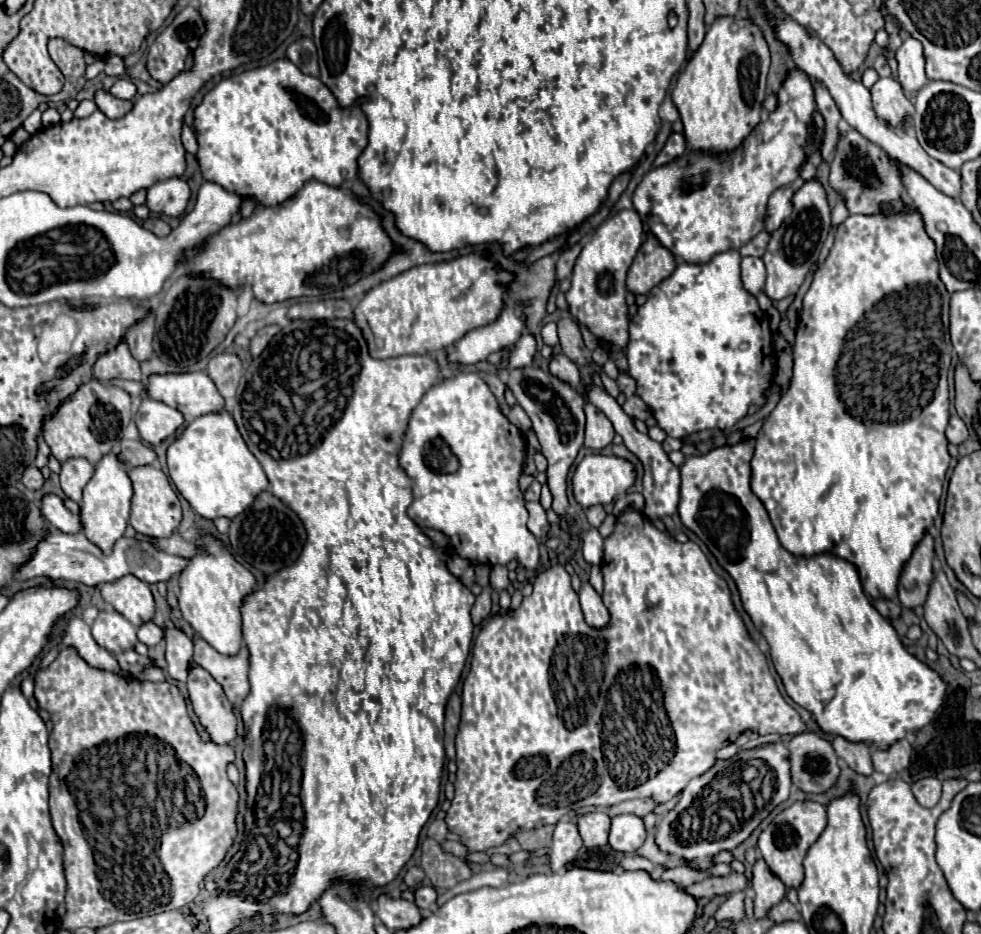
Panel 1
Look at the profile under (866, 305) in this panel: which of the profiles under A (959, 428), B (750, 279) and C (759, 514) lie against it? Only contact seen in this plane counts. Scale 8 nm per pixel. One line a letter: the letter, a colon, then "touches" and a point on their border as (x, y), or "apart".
A: touches (945, 429)
B: apart
C: touches (779, 539)

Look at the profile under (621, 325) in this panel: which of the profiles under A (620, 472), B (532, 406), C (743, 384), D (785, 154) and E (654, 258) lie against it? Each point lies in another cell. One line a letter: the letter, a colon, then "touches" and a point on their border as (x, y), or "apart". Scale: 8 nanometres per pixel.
A: apart
B: apart
C: touches (628, 335)
D: touches (639, 215)
E: touches (631, 264)

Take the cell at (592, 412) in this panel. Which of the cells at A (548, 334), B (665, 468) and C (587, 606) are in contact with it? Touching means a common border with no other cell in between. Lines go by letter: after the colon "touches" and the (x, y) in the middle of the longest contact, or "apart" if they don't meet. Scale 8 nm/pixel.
A: apart
B: touches (603, 414)
C: apart

